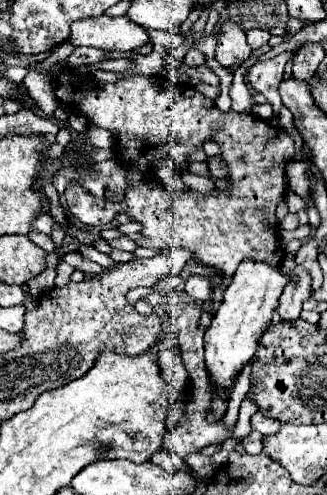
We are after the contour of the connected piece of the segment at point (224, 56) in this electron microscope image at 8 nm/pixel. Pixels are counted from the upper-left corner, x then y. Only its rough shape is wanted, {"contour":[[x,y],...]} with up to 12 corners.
{"contour":[[225,22],[215,48],[217,62],[229,68],[251,56],[245,30]]}

